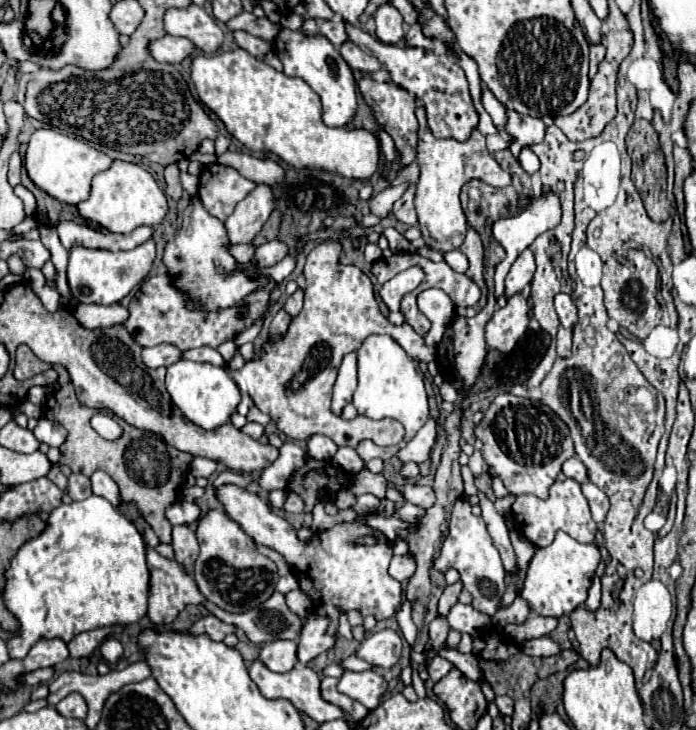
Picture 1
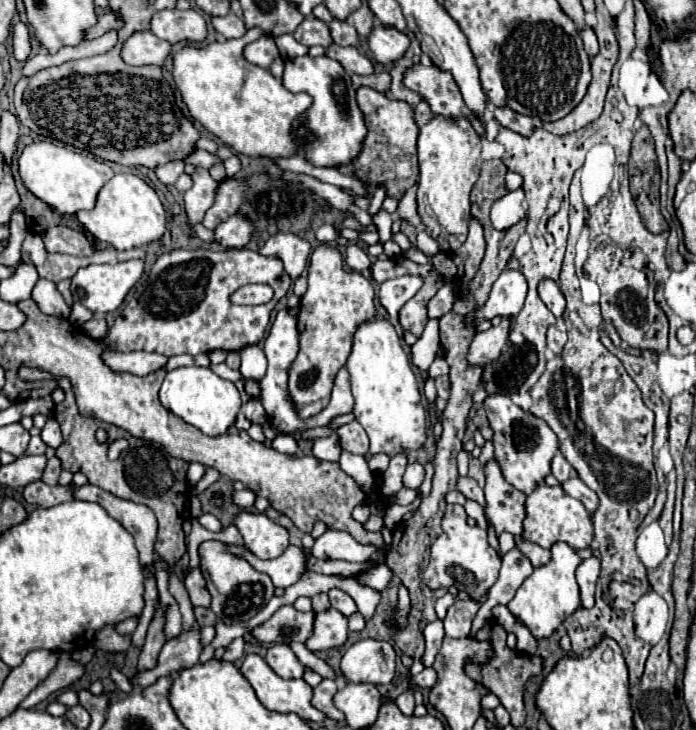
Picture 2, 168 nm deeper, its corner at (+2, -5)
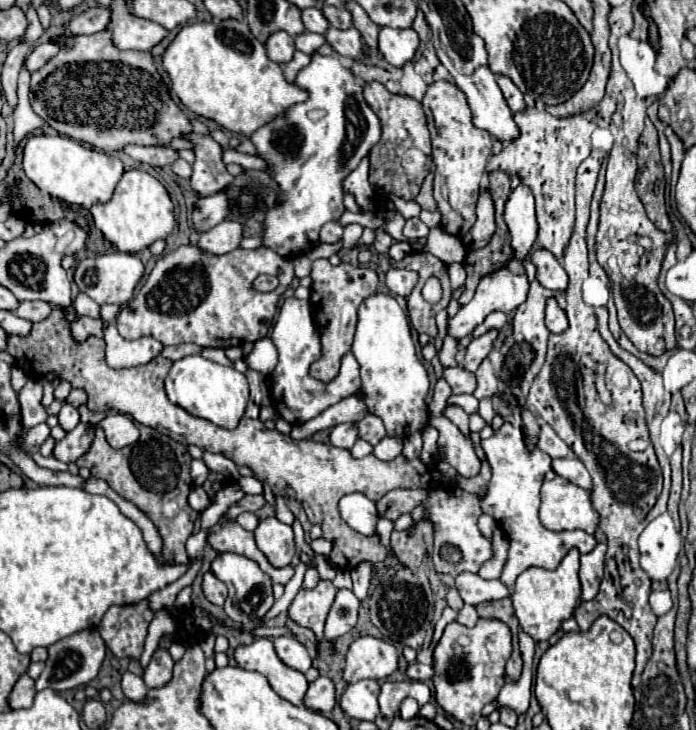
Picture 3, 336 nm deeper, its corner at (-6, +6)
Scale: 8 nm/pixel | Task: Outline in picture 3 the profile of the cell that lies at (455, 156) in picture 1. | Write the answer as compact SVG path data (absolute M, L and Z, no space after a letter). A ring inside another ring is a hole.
M435 81L427 87L423 109L427 113L427 126L431 131L435 167L433 196L441 213L441 227L451 235L461 237L476 221L479 183L485 173L487 157L491 155L491 137L489 133L473 125L471 109L465 101L465 95L461 93L461 89L457 89L457 85L449 81Z

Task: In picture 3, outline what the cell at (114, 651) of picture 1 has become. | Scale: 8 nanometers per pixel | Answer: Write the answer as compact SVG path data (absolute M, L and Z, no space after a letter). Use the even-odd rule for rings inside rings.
M127 671L127 673L123 675L121 687L123 687L125 697L131 699L131 701L141 701L141 699L145 697L145 693L147 693L147 685L145 685L145 681L143 681L139 675L131 673L131 671Z

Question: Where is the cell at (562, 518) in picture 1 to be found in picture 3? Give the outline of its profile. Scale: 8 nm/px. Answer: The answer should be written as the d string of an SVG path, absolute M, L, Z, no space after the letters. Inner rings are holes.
M563 477L543 483L539 519L549 531L581 529L593 535L599 525L599 513L591 505L589 491Z

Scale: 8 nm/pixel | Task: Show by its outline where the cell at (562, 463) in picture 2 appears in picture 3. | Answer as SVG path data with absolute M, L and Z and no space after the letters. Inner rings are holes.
M547 423L541 425L537 447L543 453L547 453L551 459L565 459L565 457L571 457L573 455L573 451L569 449L569 445Z

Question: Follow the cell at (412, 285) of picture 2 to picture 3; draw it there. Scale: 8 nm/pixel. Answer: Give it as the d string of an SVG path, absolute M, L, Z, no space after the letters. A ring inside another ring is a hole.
M389 269L385 281L387 281L387 287L393 295L409 297L409 293L413 291L413 287L419 281L419 275L409 269Z

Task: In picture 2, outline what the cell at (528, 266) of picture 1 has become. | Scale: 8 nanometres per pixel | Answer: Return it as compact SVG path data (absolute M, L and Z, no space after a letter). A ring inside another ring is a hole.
M505 268L501 276L491 286L491 292L483 306L475 308L465 316L467 326L477 326L483 320L493 320L495 316L507 318L517 316L523 308L527 296L527 280L519 270Z

